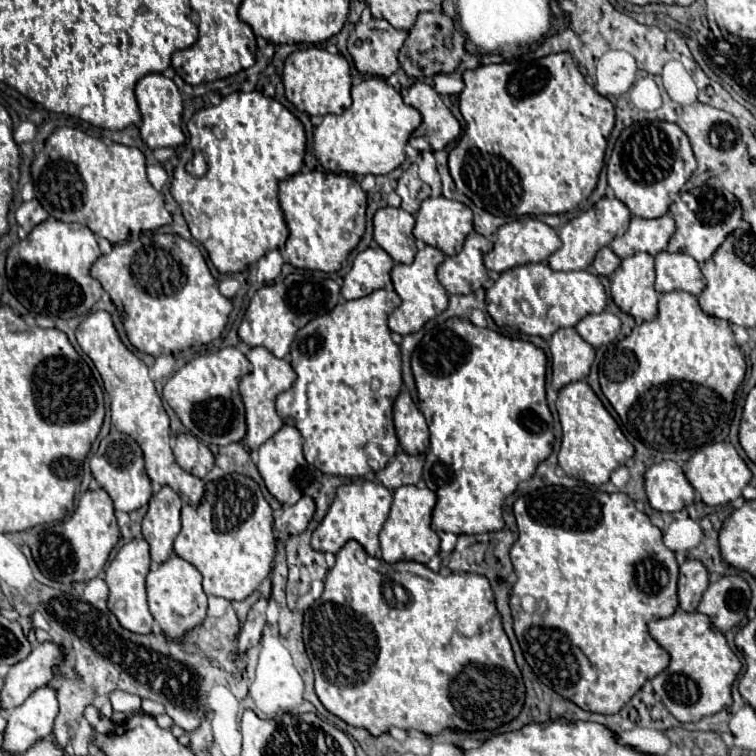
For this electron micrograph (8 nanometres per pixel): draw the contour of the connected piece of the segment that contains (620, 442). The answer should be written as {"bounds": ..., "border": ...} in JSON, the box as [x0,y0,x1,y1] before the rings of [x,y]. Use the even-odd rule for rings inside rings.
{"bounds":[557,381,635,485],"border":[[[575,381],[565,385],[557,397],[557,413],[563,427],[563,441],[559,449],[559,467],[575,479],[583,479],[591,485],[603,485],[609,481],[611,473],[623,465],[629,457],[633,457],[635,449],[621,433],[617,421],[603,407],[601,399],[593,393],[593,389]]]}

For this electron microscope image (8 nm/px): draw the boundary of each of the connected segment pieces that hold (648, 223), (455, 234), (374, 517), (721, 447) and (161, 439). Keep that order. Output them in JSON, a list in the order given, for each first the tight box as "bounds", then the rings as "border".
[{"bounds":[609,215,675,259],"border":[[[663,215],[657,219],[633,217],[627,233],[623,233],[621,237],[615,237],[609,247],[621,259],[631,257],[639,251],[645,251],[655,257],[657,253],[667,249],[667,243],[675,228],[675,221],[669,215]]]},{"bounds":[413,197,473,255],"border":[[[429,197],[417,213],[413,235],[445,255],[457,255],[471,231],[473,213],[469,207],[445,197]]]},{"bounds":[311,481,391,555],"border":[[[363,481],[363,483],[347,483],[337,489],[337,495],[323,517],[321,525],[313,531],[311,547],[321,553],[339,553],[339,549],[355,539],[363,545],[363,549],[369,555],[377,555],[379,551],[379,531],[383,529],[383,523],[391,509],[391,491],[385,489],[377,481]]]},{"bounds":[683,442,751,505],"border":[[[728,442],[707,443],[697,450],[697,453],[683,465],[683,473],[689,483],[699,491],[701,501],[705,505],[727,505],[729,501],[741,497],[743,487],[751,481],[751,471],[745,461],[737,455],[735,447]]]},{"bounds":[75,311,205,507],"border":[[[95,311],[95,313],[86,315],[79,323],[75,337],[77,337],[77,343],[83,349],[83,353],[95,363],[97,371],[103,377],[105,391],[109,393],[109,399],[111,399],[113,425],[121,433],[135,437],[135,441],[143,449],[145,469],[147,469],[149,479],[156,486],[168,485],[181,497],[183,503],[197,507],[205,495],[205,481],[183,471],[177,465],[173,451],[169,447],[169,417],[163,409],[163,403],[155,391],[153,381],[147,375],[147,365],[121,343],[119,335],[113,327],[111,315],[107,311]]]}]

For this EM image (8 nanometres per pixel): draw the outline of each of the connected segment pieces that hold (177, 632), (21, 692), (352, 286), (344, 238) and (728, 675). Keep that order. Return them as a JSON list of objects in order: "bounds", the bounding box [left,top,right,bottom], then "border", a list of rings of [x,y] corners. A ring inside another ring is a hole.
[{"bounds":[147,553,207,643],"border":[[[175,553],[161,565],[153,567],[147,575],[147,603],[153,619],[161,625],[161,631],[169,641],[181,643],[189,631],[203,625],[207,617],[207,597],[201,589],[201,573]]]},{"bounds":[1,643,61,711],"border":[[[55,643],[35,645],[27,659],[9,669],[1,691],[1,707],[11,711],[13,707],[21,705],[35,689],[47,685],[53,679],[53,665],[61,663],[61,657],[61,649]]]},{"bounds":[341,247,393,299],"border":[[[369,247],[361,251],[351,271],[343,279],[341,295],[345,299],[359,299],[377,289],[393,289],[389,271],[393,267],[393,259],[381,247]]]},{"bounds":[279,171,367,273],"border":[[[301,171],[279,183],[279,201],[281,201],[281,209],[285,213],[285,221],[289,227],[289,239],[284,246],[287,255],[286,263],[297,269],[311,269],[311,271],[325,271],[325,273],[339,271],[343,261],[355,249],[355,245],[359,243],[365,231],[367,199],[365,199],[365,191],[361,189],[361,185],[351,175]]]},{"bounds":[649,611,741,721],"border":[[[675,611],[667,619],[649,623],[651,637],[669,653],[669,667],[651,679],[655,695],[679,721],[699,721],[731,707],[731,685],[741,671],[741,661],[727,645],[725,635],[701,613]]]}]

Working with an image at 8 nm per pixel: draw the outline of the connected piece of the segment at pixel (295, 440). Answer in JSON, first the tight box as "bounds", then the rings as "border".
{"bounds":[257,425,321,505],"border":[[[283,425],[267,443],[263,443],[257,451],[257,469],[265,481],[267,491],[283,505],[295,505],[303,495],[315,497],[321,487],[321,471],[311,467],[303,457],[303,439],[301,433],[291,427]]]}

